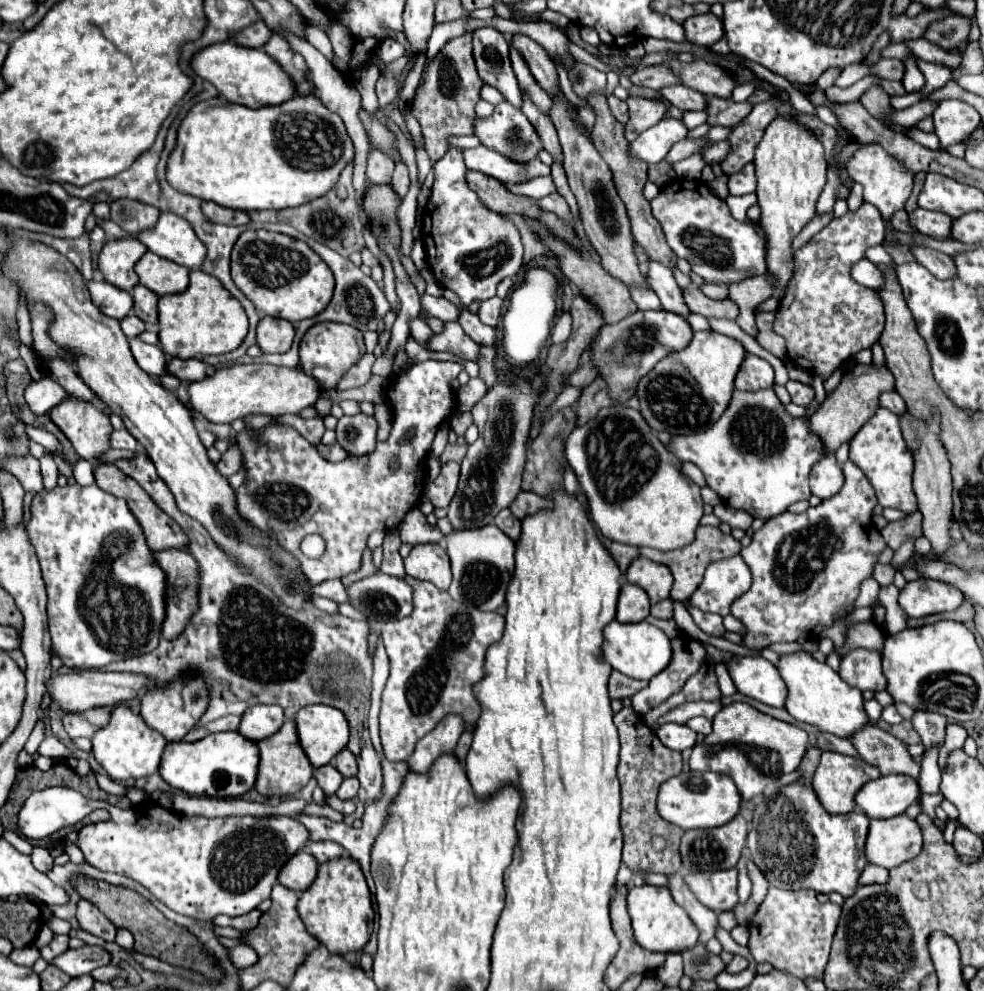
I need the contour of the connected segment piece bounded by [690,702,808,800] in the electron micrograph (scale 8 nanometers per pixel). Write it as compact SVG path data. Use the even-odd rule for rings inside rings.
M746 702L724 706L712 724L712 734L692 748L690 768L696 772L712 770L732 776L744 800L752 800L762 794L766 786L774 784L782 774L794 772L808 748L808 734L802 728L762 714Z

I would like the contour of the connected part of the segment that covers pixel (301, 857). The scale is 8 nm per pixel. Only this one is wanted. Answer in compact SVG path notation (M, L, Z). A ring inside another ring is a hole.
M298 850L298 854L294 854L294 858L286 862L286 866L282 866L278 874L278 882L290 890L302 892L314 882L316 872L318 872L318 864L312 858L312 854L308 854L306 850Z

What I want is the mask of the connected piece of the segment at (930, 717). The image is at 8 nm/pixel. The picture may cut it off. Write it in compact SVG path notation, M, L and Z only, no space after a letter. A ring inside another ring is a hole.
M914 710L912 726L920 734L924 746L932 746L934 742L944 742L944 730L946 730L946 718L942 714L928 714L924 710Z

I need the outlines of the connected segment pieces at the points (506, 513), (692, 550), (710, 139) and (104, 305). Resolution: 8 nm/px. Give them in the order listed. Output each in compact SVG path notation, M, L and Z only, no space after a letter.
M508 508L502 510L502 512L494 518L494 524L496 524L506 536L510 536L512 540L518 540L518 538L520 538L520 532L522 532L520 520L518 520Z
M698 526L698 532L696 532L696 540L684 548L678 548L678 550L672 550L672 552L658 552L654 548L638 548L638 556L642 558L648 558L656 564L664 564L670 568L672 576L674 576L674 590L672 590L672 600L680 600L680 602L686 602L690 598L690 594L694 594L694 590L700 586L702 582L702 576L704 576L704 570L710 562L716 562L716 560L722 560L722 558L732 558L736 554L740 554L740 542L730 536L730 534L722 534L720 528L714 528L714 526Z
M714 126L714 128L710 128L710 132L706 134L706 142L708 142L708 144L714 144L714 142L720 142L720 140L726 140L728 134L730 134L730 128Z
M90 280L90 282L86 282L86 286L90 290L92 302L100 308L100 312L104 312L116 320L122 320L130 314L134 302L128 292L112 286L104 280Z

